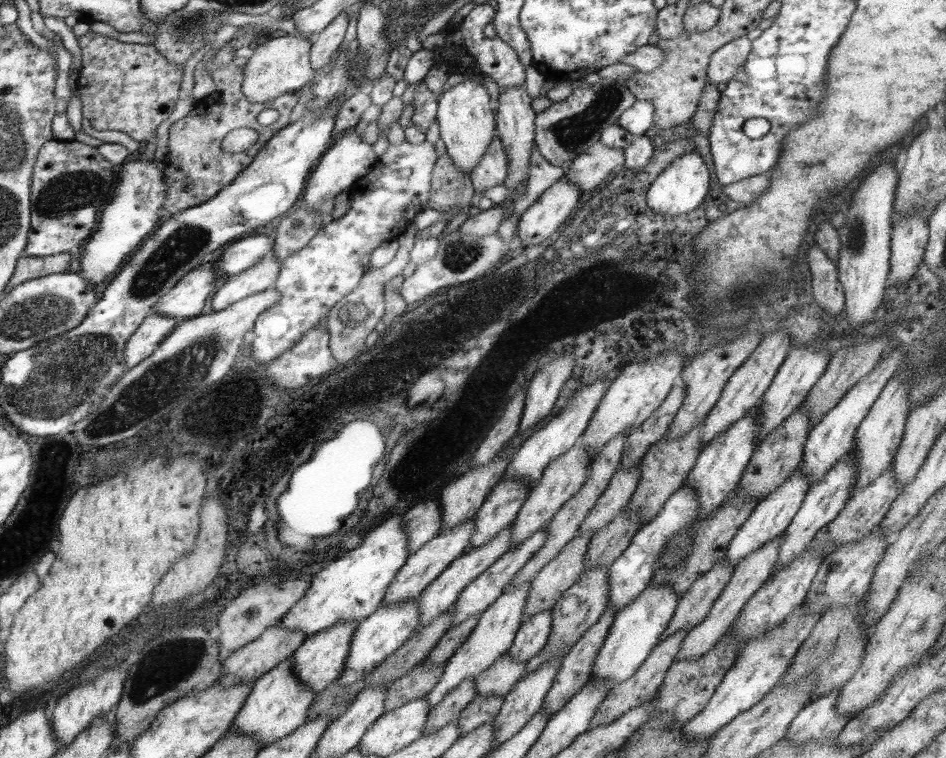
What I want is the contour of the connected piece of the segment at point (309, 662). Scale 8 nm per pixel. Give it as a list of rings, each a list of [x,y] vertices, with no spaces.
[[[360,623],[338,624],[328,628],[328,630],[312,635],[312,637],[302,642],[299,649],[292,655],[294,656],[292,669],[294,669],[294,675],[298,677],[298,681],[308,685],[310,691],[314,691],[316,694],[324,691],[324,688],[327,688],[330,683],[336,681],[340,674],[344,672],[344,662],[348,658],[350,642],[352,642],[352,636],[354,636],[358,624]]]

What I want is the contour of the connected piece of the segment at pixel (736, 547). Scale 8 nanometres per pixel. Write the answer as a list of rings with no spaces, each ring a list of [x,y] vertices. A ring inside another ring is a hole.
[[[801,466],[791,474],[791,477],[772,494],[769,494],[764,500],[761,500],[748,517],[748,520],[742,524],[739,531],[734,535],[730,541],[725,558],[732,566],[740,564],[749,554],[755,550],[762,548],[765,544],[772,542],[777,536],[781,536],[783,532],[790,526],[792,520],[796,516],[798,509],[803,503],[804,496],[810,488],[807,482],[807,476],[803,474]]]

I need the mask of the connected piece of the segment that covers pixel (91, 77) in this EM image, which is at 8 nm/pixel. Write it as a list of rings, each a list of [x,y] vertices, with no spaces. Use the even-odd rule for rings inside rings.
[[[88,31],[77,38],[82,54],[82,65],[77,74],[77,91],[82,101],[82,114],[91,121],[96,130],[118,130],[126,132],[138,143],[148,142],[150,134],[156,132],[158,124],[162,124],[174,110],[180,100],[180,80],[182,80],[181,64],[170,64],[166,57],[158,52],[156,46],[118,41],[114,38]]]

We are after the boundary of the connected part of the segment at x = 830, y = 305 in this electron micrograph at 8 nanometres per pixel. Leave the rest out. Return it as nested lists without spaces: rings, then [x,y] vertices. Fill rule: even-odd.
[[[818,245],[808,248],[808,262],[816,304],[828,314],[842,313],[845,310],[845,294],[839,282],[836,262],[828,258]]]

